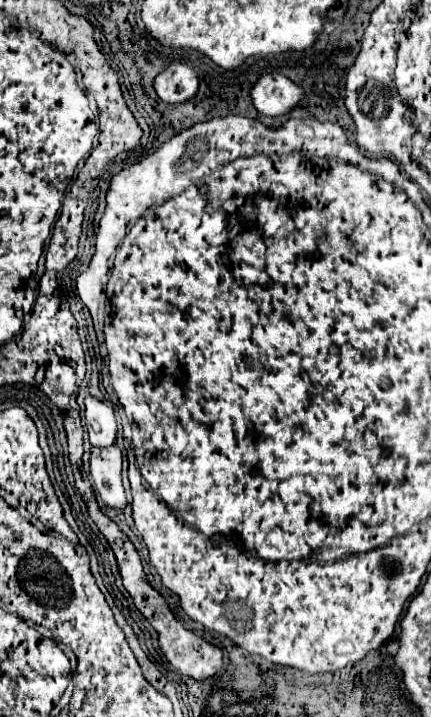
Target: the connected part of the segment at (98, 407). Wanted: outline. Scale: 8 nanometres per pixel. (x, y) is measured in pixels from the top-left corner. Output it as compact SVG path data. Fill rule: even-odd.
M86 397L86 425L92 447L108 447L116 443L118 425L112 405Z

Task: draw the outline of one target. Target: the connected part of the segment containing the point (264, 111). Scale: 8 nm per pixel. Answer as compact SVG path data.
M264 75L252 89L252 101L260 115L280 117L304 99L304 91L284 75Z

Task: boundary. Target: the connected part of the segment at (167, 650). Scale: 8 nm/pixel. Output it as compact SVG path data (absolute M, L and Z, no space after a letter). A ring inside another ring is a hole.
M88 507L88 513L92 517L92 521L98 525L98 529L102 531L102 535L108 539L114 555L116 555L116 561L118 561L118 567L120 567L120 575L122 575L122 583L126 587L126 591L132 595L138 611L152 623L152 627L160 633L160 647L166 655L166 659L184 675L200 681L200 679L210 679L214 677L220 669L222 669L222 651L214 645L210 645L208 641L204 641L202 637L194 635L192 631L188 631L172 613L172 609L168 607L168 603L164 601L164 597L152 589L152 585L148 583L148 577L142 569L142 561L140 561L140 555L136 553L134 545L130 543L130 539L118 529L116 523L112 523L102 511L100 507Z

